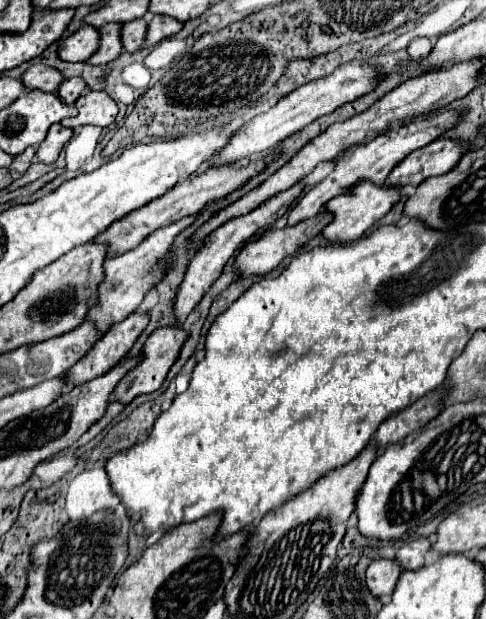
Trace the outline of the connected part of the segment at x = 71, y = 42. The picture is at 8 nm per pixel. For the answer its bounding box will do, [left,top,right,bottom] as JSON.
[58,26,96,62]

